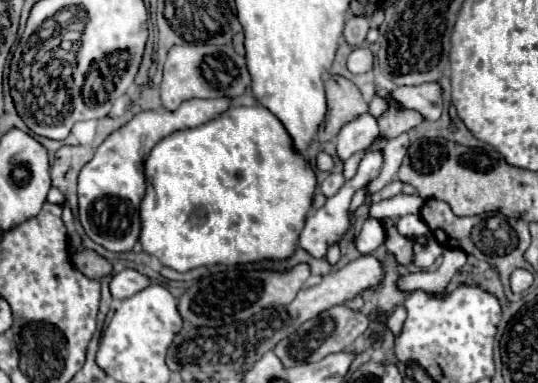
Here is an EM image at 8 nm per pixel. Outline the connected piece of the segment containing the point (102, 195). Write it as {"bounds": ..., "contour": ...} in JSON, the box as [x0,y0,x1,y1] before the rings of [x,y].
{"bounds":[79,99,231,251],"contour":[[[189,99],[177,111],[145,111],[135,115],[127,125],[111,133],[97,149],[95,157],[79,173],[79,219],[85,233],[109,251],[131,251],[141,235],[141,199],[145,197],[143,163],[149,151],[173,131],[205,125],[229,109],[231,99]]]}

